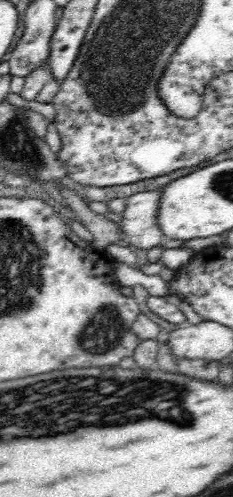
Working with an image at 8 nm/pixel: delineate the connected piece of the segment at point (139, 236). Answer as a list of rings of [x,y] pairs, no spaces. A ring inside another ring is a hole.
[[[160,191],[140,192],[125,199],[125,210],[117,222],[121,228],[120,243],[137,248],[153,248],[165,240],[157,224]]]

